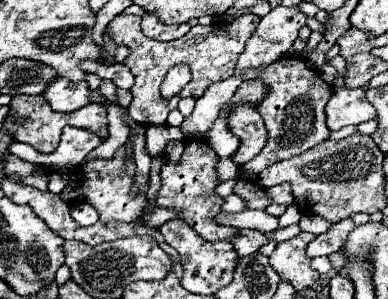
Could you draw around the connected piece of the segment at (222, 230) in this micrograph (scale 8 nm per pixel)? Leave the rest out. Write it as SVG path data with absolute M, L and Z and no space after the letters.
M186 140L186 148L182 158L174 164L170 160L164 162L160 170L160 190L156 194L156 204L162 208L174 208L180 210L178 218L182 218L188 226L192 226L204 240L228 240L232 242L240 230L234 226L224 226L216 222L216 216L222 212L224 198L220 198L214 190L218 186L216 180L216 152L204 142L204 140Z

